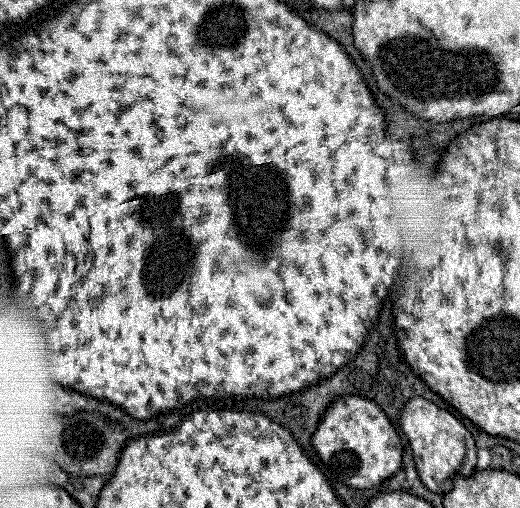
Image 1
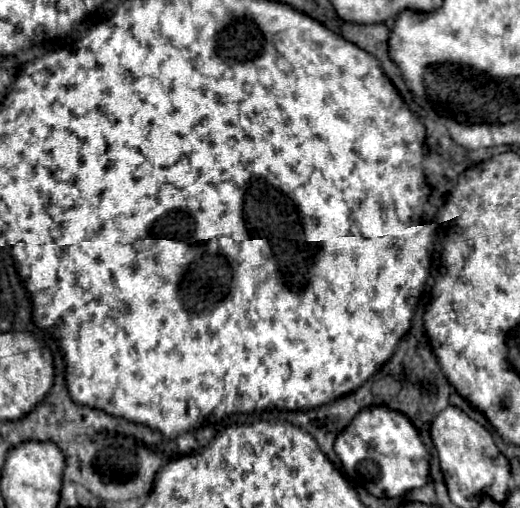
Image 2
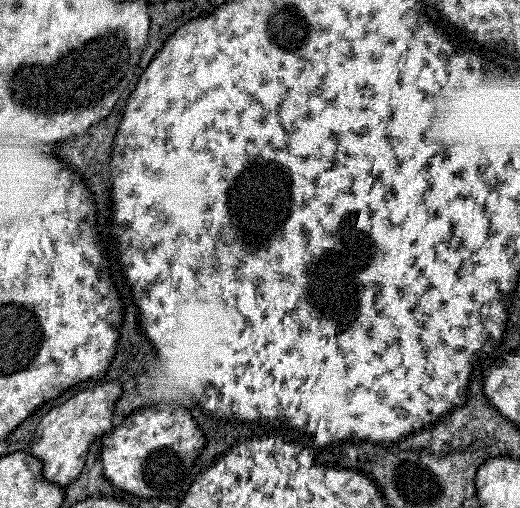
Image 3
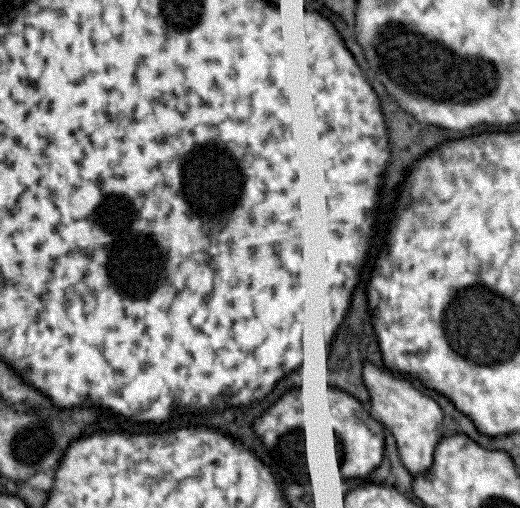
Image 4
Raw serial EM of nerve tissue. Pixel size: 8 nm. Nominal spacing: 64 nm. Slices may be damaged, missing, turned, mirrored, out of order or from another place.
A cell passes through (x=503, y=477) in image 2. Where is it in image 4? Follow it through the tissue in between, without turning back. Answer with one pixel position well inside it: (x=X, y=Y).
(x=417, y=422)

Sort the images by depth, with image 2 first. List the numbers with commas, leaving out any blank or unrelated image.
2, 1, 3, 4

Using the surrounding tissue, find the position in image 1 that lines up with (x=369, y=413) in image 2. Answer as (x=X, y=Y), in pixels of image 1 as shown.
(x=346, y=405)

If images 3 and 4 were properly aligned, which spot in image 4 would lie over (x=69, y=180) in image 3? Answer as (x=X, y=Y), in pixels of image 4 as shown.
(x=433, y=168)

